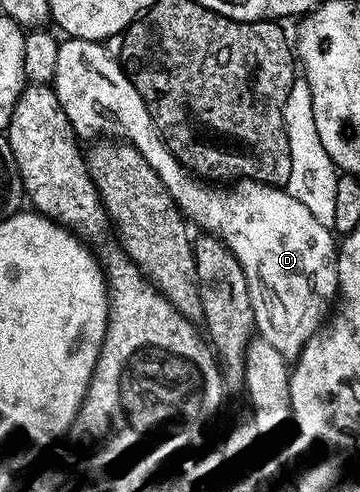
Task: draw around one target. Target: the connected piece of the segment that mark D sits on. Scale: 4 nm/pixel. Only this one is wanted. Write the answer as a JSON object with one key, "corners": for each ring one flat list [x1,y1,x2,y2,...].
{"corners":[[64,38,59,44,59,52,57,53,56,73,53,80,55,95,61,101,61,109,65,109,65,117,69,117,69,121,73,125,76,136,83,141,95,141,103,137,114,137,116,140,131,143,141,153,141,157,145,157,145,161,149,161,149,165,157,173,157,177,161,177,161,181,165,185,165,189,169,189,171,200,179,206,179,210,192,224,195,223,200,228,200,232,216,235,222,239,223,244,233,253,233,257,237,257,237,261,241,261,241,269,247,278,249,285,249,297,253,305,253,317,255,318,255,331,258,338,264,339,277,349,287,361,295,361,300,358,299,355,303,351,303,346,310,341,315,335,315,330,323,323,323,318,331,311,331,302,337,299,341,291,339,282,339,260,337,258,337,243,335,247,336,236,333,234,332,228,328,224,317,221,317,217,313,217,313,213,309,213,309,209,305,209,305,205,301,205,301,201,297,201,297,197,293,197,283,187,270,187,267,183,259,183,255,179,241,179,227,185,212,185,210,182,204,181,202,178,196,177,192,172,188,171,183,164,177,161,177,157,173,157,173,153,165,145,165,141,159,136,159,132,155,130,155,122,151,119,149,109,145,105,145,101,141,97,141,93,137,93,137,89,133,85,133,81,123,70,123,64,118,59,114,59,106,52,102,42,93,39,72,39]]}

